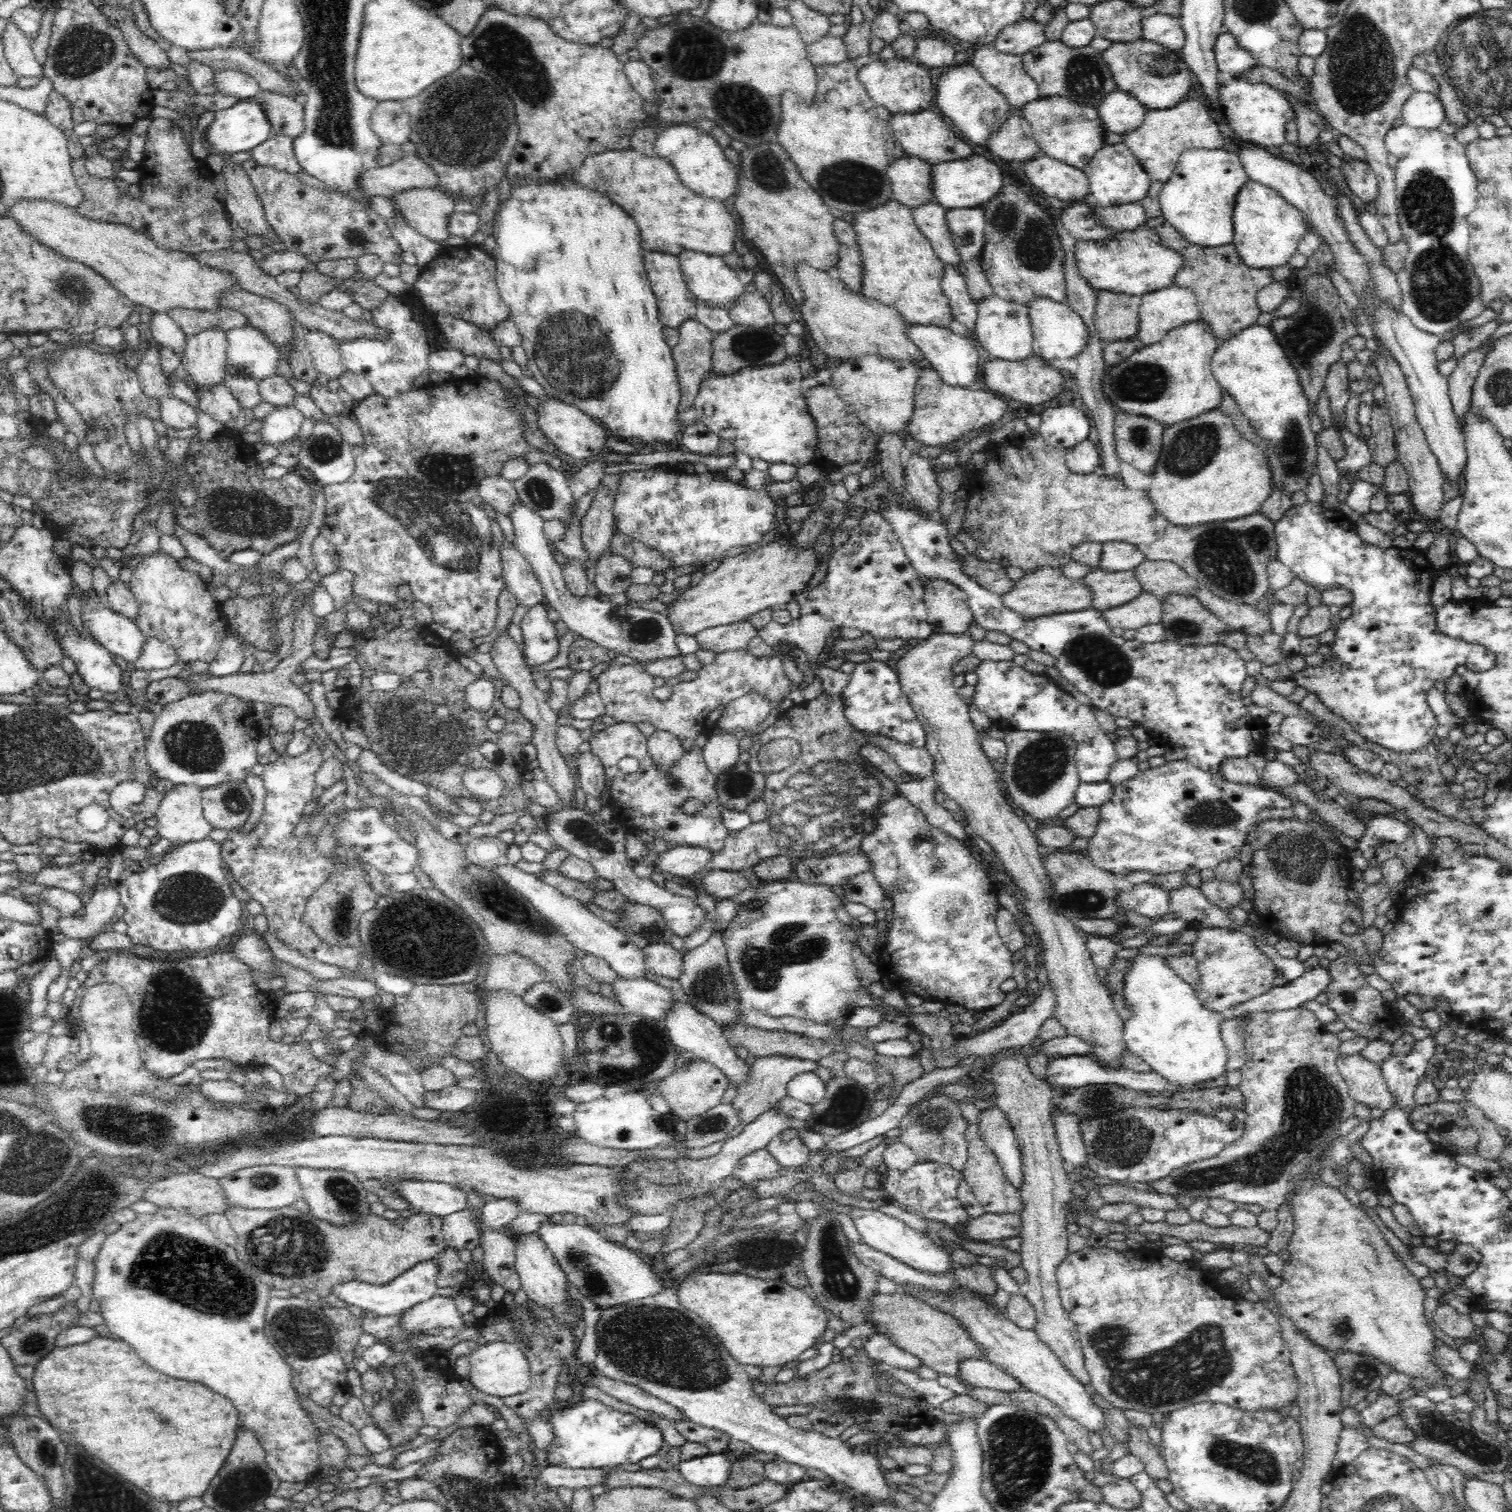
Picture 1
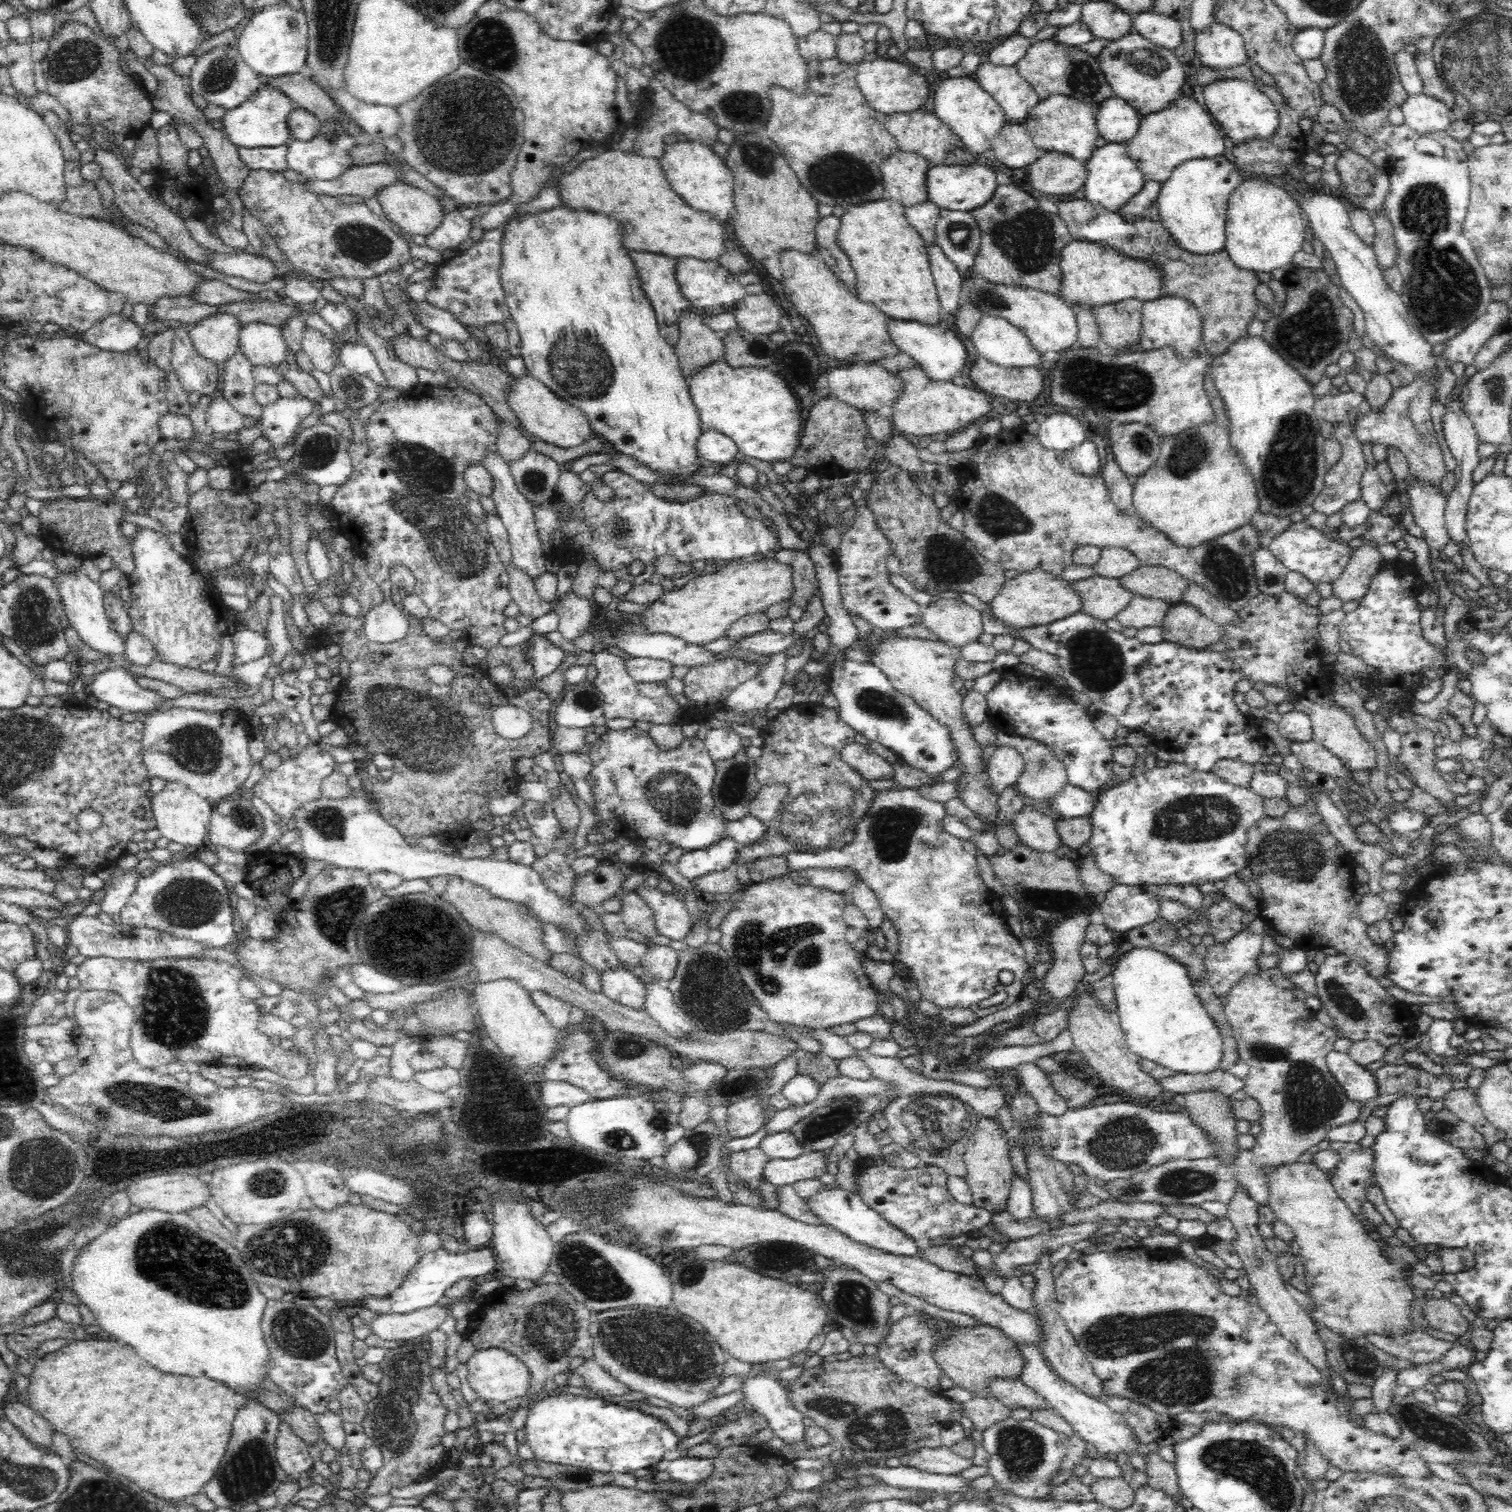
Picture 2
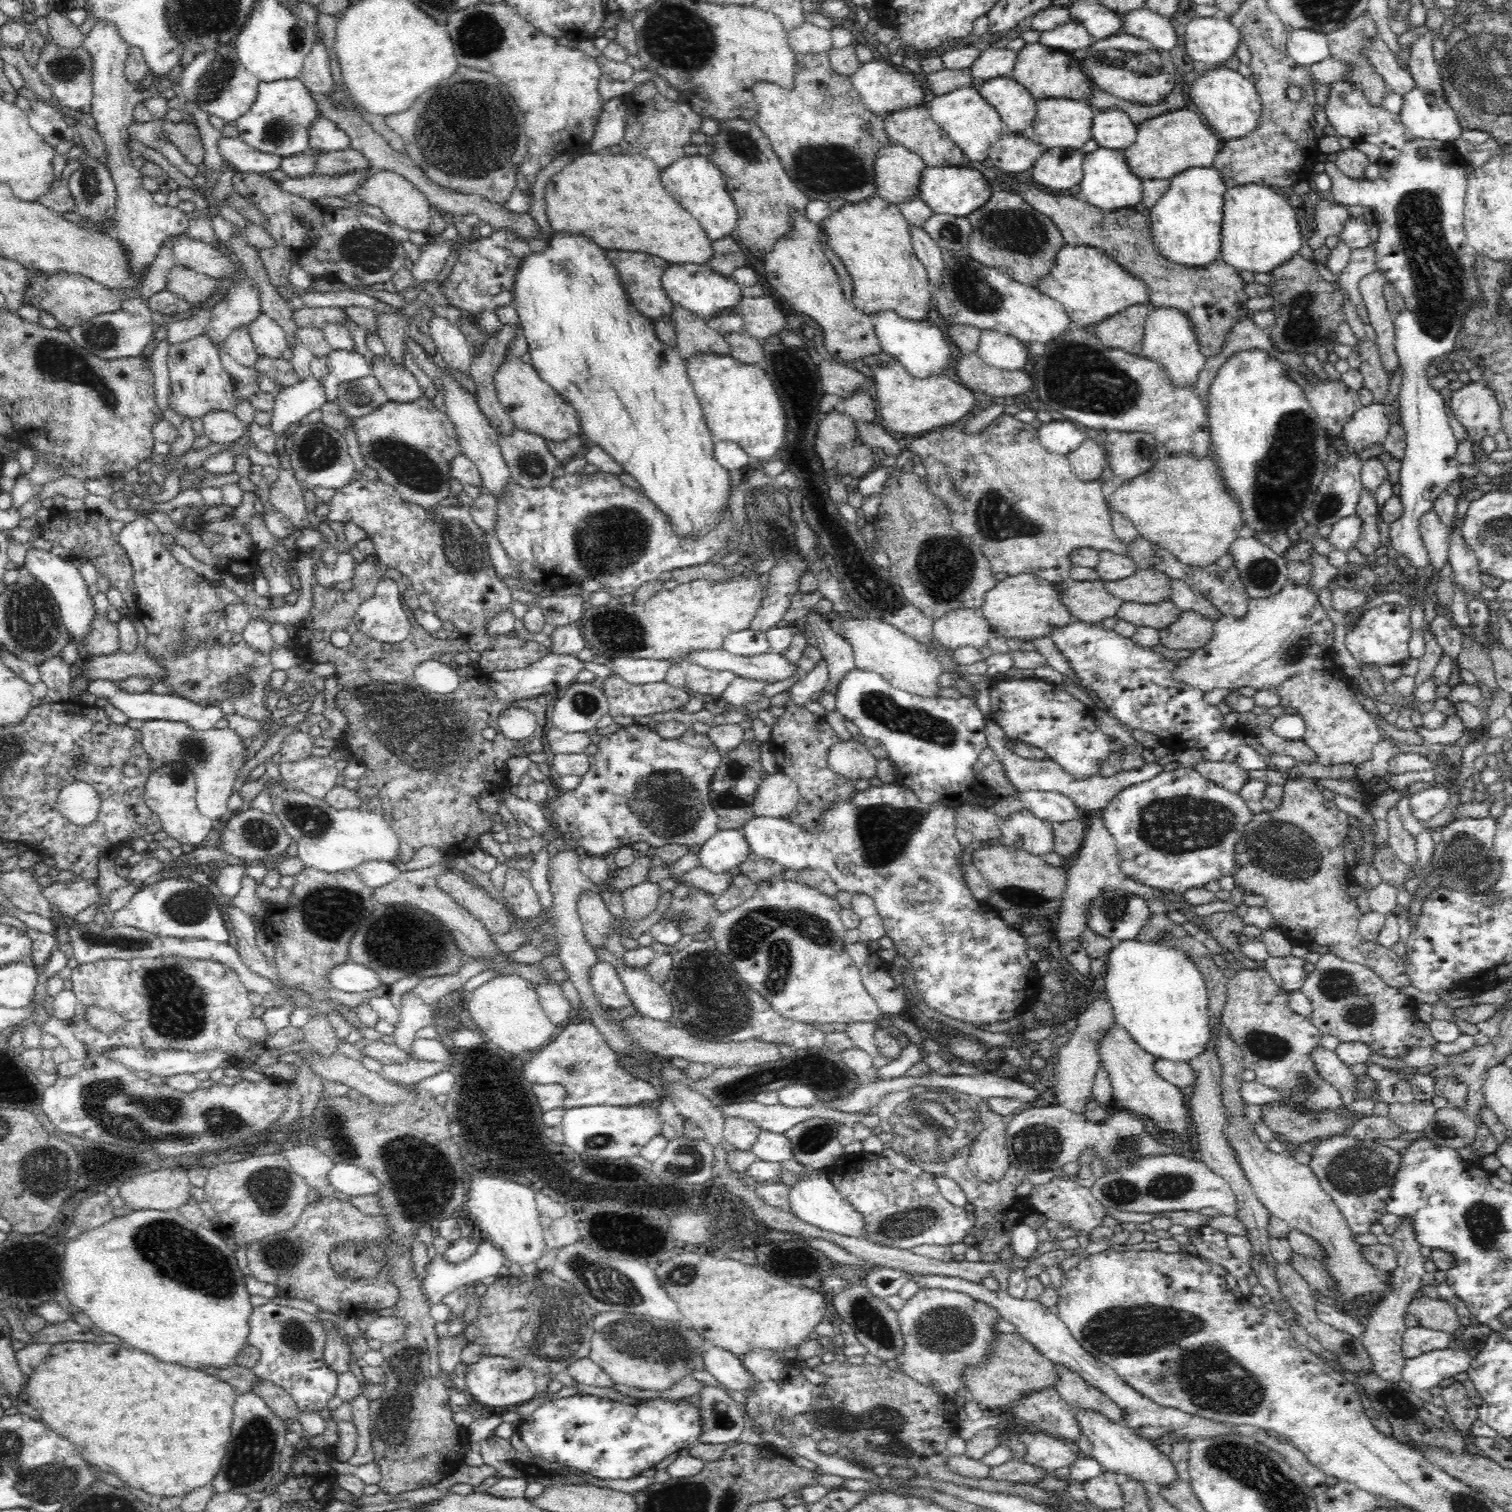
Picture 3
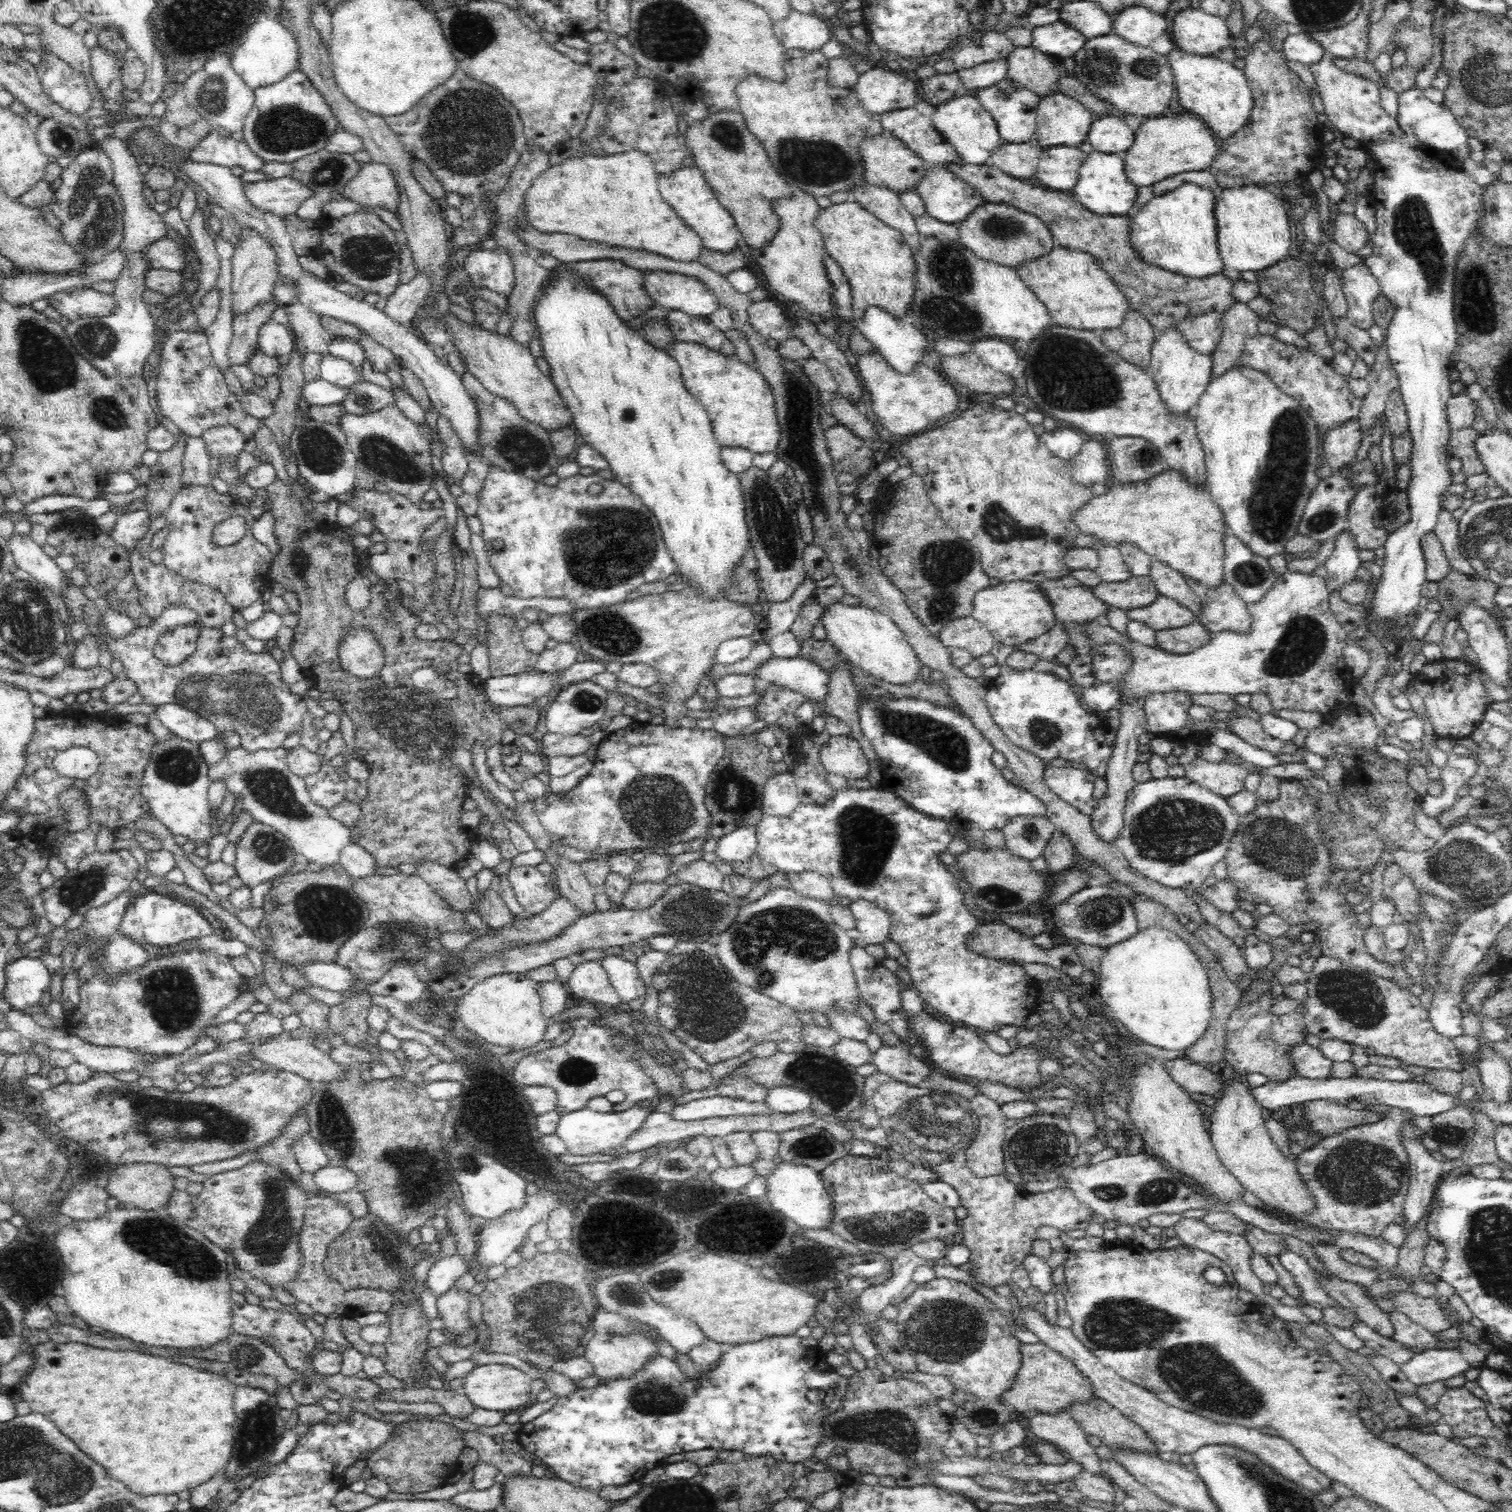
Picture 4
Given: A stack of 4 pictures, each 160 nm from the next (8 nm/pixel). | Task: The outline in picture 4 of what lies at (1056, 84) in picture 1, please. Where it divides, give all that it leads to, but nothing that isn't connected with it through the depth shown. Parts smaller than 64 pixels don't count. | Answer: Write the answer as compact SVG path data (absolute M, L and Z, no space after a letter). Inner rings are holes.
M1032 45L1015 47L1006 61L1007 77L1040 97L1058 93L1056 82L1067 74L1060 58L1050 57Z

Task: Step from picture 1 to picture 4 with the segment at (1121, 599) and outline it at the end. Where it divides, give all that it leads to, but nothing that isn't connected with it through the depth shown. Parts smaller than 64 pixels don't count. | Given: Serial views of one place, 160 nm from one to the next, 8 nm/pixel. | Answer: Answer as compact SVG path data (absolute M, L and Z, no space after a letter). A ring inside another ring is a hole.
M1070 574L1038 582L1037 588L1050 601L1057 620L1063 623L1092 622L1111 607L1094 595L1092 587L1080 584Z

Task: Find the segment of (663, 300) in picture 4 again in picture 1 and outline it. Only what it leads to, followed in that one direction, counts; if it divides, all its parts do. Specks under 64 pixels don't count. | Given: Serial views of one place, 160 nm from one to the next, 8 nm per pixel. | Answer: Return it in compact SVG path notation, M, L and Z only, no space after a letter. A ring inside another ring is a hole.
M686 250L678 258L686 285L698 301L729 309L745 291L737 272L720 256Z

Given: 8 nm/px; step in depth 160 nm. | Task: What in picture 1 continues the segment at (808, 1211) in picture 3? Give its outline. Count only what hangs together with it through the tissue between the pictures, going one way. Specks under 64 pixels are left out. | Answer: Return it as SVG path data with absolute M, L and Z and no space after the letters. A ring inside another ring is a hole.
M854 1208L850 1212L850 1219L856 1224L856 1229L866 1245L898 1259L914 1270L927 1271L928 1274L950 1274L954 1268L954 1262L950 1258L948 1250L945 1250L942 1245L939 1246L936 1242L932 1242L928 1236L910 1228L898 1218L886 1216L878 1209Z

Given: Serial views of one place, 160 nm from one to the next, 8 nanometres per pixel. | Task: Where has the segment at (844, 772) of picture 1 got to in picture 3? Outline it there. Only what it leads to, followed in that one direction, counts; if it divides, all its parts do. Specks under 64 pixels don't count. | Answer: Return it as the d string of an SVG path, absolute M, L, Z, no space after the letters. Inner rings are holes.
M790 690L767 700L767 705L784 708L782 717L770 728L768 742L776 761L777 771L792 777L799 788L798 806L787 818L792 820L792 823L800 824L804 830L809 828L814 830L816 822L817 824L820 822L824 806L836 802L837 799L848 799L857 792L856 788L852 787L852 781L832 771L827 762L833 744L843 741L836 736L824 716L820 718L808 712L806 708L794 705Z

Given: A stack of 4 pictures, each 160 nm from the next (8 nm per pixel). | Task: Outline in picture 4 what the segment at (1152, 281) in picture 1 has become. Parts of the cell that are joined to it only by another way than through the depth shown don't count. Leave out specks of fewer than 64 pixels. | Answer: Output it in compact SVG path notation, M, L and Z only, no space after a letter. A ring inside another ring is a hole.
M1055 246L1049 254L1022 263L1016 270L1046 305L1052 325L1101 333L1118 328L1130 309L1124 293L1116 288L1116 283L1096 263L1092 254Z

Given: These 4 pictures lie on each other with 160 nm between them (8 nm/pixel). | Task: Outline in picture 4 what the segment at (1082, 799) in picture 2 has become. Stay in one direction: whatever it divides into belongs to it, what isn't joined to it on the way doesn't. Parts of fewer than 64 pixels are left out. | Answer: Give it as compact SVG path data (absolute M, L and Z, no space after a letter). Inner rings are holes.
M859 698L860 700L860 731L862 735L873 745L876 750L877 757L881 759L883 772L885 778L890 780L890 786L887 788L892 789L900 800L906 801L909 809L918 810L921 814L926 814L930 818L948 818L949 821L958 823L972 822L977 825L981 830L996 830L1002 829L1014 816L1038 816L1046 817L1047 807L1043 800L1038 799L1036 795L1026 792L1024 787L1016 788L1012 786L1010 781L1006 782L1002 778L1001 770L992 765L991 758L993 751L992 744L982 735L976 726L973 726L971 719L964 714L958 714L957 710L949 709L948 706L933 706L930 702L921 701L918 698L880 698L875 702L873 698Z

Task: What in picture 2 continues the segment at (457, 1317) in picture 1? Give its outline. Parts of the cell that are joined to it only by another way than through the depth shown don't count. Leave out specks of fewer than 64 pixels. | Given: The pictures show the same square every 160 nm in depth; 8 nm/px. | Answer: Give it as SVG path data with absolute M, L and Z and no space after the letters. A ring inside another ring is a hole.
M432 1306L411 1313L381 1314L369 1325L384 1340L410 1340L436 1330L449 1316L449 1306Z

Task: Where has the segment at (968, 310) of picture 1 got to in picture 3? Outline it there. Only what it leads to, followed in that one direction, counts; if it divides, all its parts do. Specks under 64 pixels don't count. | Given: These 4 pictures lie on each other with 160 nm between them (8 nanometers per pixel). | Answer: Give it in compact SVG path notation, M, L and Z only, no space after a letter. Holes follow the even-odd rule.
M909 224L909 230L915 254L920 262L924 264L930 284L940 286L940 278L944 278L945 274L944 250L939 247L939 244L923 228Z

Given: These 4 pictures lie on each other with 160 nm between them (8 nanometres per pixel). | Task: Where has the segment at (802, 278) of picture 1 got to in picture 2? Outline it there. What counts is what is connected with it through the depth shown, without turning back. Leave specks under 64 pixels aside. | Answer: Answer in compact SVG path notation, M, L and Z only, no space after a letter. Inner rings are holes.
M786 250L779 256L784 290L788 292L793 307L808 319L821 347L830 358L856 363L900 354L900 349L889 337L889 316L880 312L876 305L860 301L849 286L828 269L826 262L822 263L813 254L802 251Z

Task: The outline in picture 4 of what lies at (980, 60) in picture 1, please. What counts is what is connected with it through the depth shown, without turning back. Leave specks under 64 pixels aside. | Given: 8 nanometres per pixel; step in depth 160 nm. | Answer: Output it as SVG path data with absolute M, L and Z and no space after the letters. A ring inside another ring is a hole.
M1008 77L1000 79L994 86L975 92L984 109L994 117L1000 137L1004 143L1025 143L1033 138L1036 130L1037 106L1041 97Z

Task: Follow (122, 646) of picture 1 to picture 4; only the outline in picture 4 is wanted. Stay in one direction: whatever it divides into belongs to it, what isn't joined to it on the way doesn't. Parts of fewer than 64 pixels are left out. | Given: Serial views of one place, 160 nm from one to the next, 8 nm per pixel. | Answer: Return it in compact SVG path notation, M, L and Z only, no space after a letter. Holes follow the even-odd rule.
M14 533L6 540L6 543L12 551L18 568L28 572L32 579L48 586L60 597L62 594L60 590L64 590L64 582L68 580L69 574L62 571L56 559L44 553L42 546L32 541L28 535L22 536Z

